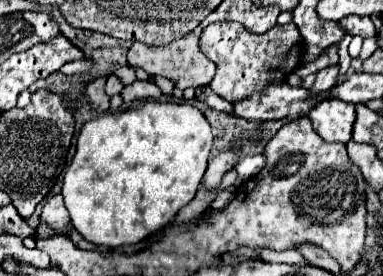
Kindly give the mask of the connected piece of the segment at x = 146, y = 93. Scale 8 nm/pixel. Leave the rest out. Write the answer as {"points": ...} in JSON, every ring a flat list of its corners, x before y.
{"points":[[136,79,134,83,126,85,120,95,122,95,124,103,130,103,134,99,158,99,158,97,162,97,162,91,152,81,138,81]]}

